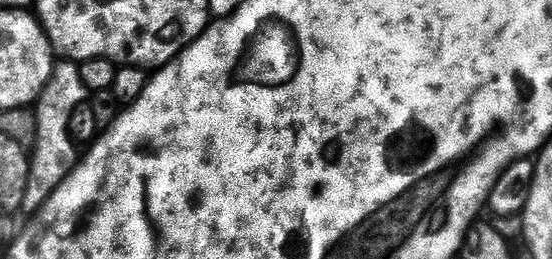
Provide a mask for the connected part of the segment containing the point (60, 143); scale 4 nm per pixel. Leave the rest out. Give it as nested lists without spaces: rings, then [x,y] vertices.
[[[61,60],[54,65],[51,80],[43,88],[35,103],[35,121],[37,124],[37,138],[31,147],[29,160],[29,183],[27,192],[23,196],[21,210],[32,216],[63,184],[63,180],[77,167],[79,150],[73,147],[73,138],[69,135],[69,125],[73,122],[73,113],[87,102],[87,91],[83,84],[83,76],[79,76],[78,63]]]

